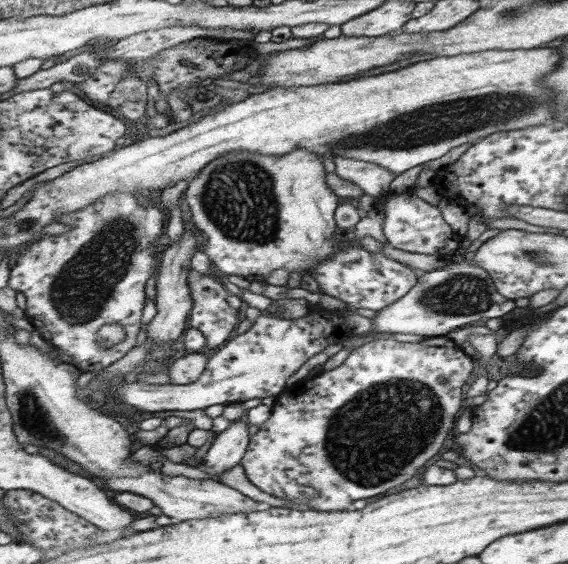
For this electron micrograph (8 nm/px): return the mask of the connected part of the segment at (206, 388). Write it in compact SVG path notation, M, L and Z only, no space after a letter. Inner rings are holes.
M321 302L309 303L308 310L296 319L281 318L281 309L260 315L249 331L239 335L209 357L202 376L189 385L146 384L135 381L123 384L119 390L111 388L112 396L141 411L193 411L211 405L227 406L249 399L277 396L287 377L291 377L309 357L323 351L327 345L342 343L350 336L347 315L355 312L352 306L325 309Z

